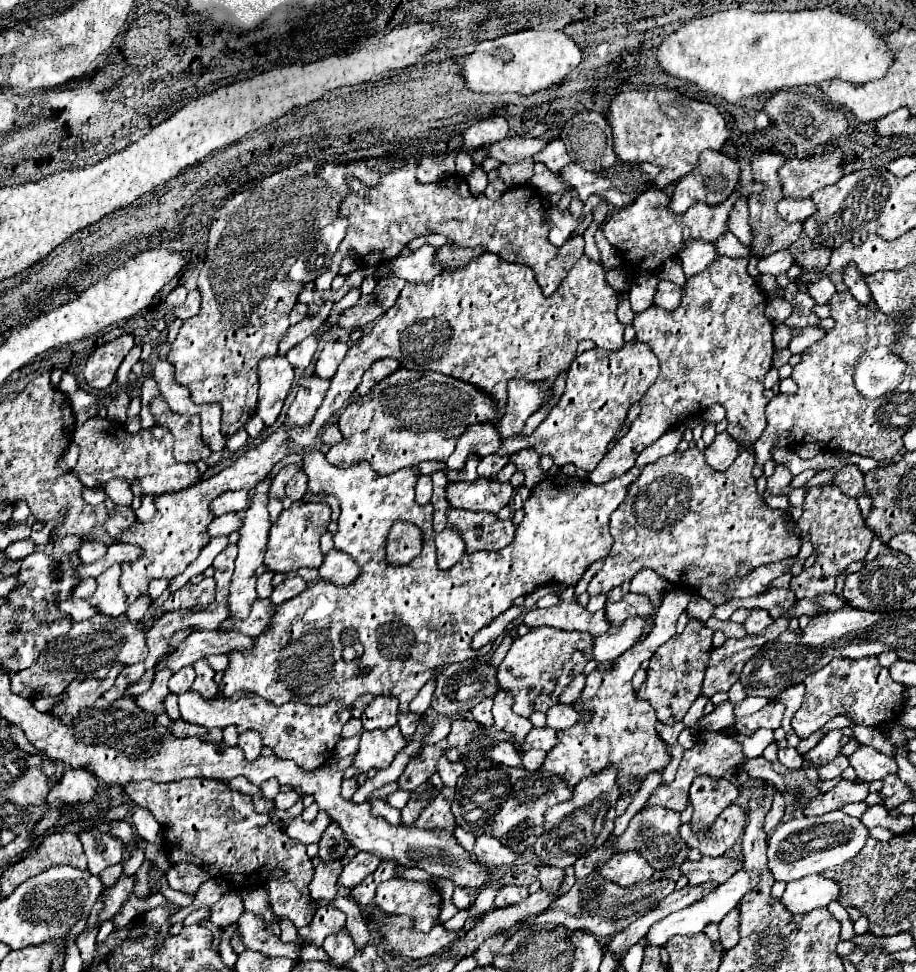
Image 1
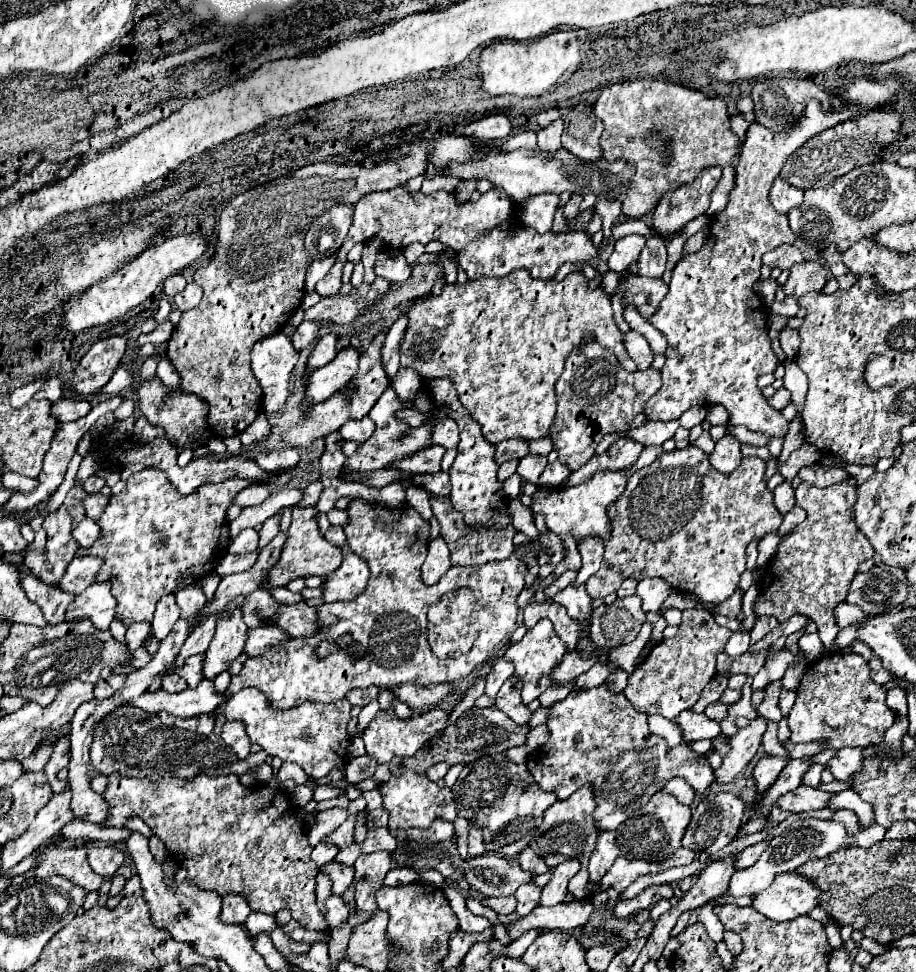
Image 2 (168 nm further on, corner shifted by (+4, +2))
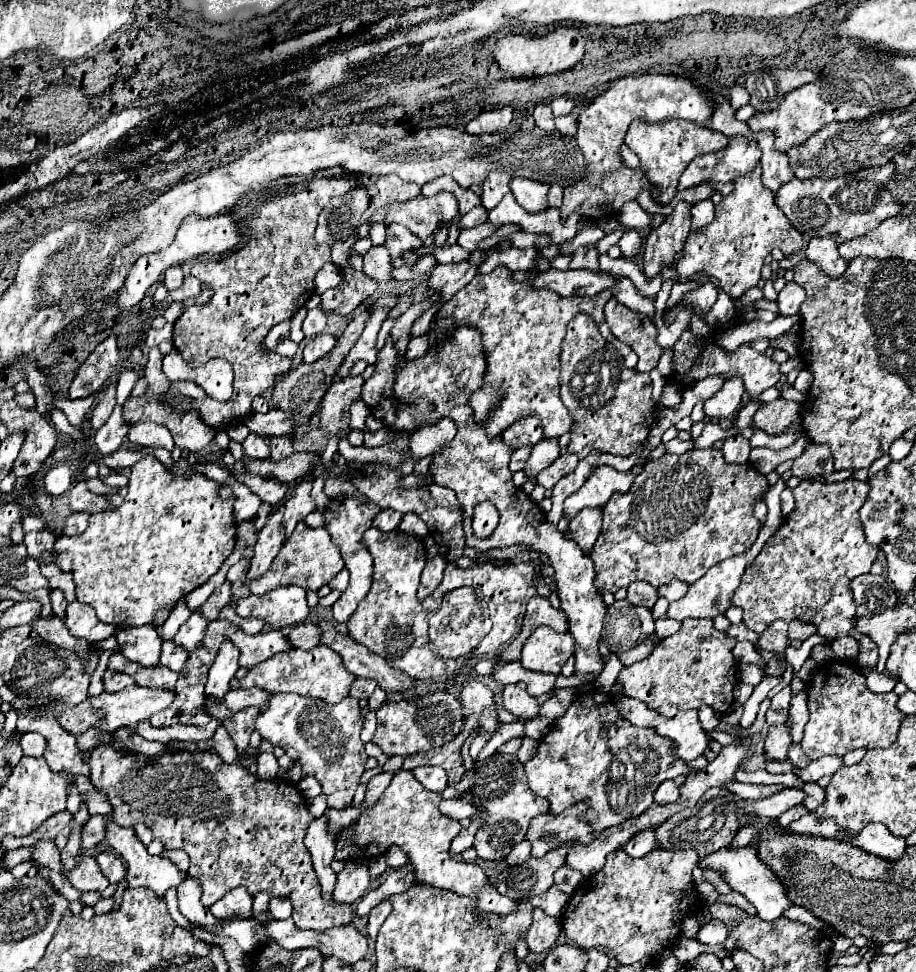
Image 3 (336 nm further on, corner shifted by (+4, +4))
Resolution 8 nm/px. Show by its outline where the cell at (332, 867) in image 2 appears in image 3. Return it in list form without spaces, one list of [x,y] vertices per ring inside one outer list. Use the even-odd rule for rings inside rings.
[[[351,860],[337,874],[337,886],[335,886],[333,898],[335,898],[335,902],[353,904],[363,898],[367,886],[369,886],[367,864],[359,862],[359,860]]]

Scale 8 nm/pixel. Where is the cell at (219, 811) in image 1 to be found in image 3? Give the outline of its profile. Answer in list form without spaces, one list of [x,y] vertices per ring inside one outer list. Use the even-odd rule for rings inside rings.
[[[99,744],[89,754],[91,784],[95,786],[95,790],[105,792],[107,800],[111,802],[111,814],[107,814],[107,818],[99,814],[89,818],[83,828],[83,850],[95,848],[105,840],[107,822],[115,822],[119,826],[135,826],[143,822],[147,828],[151,828],[153,836],[165,844],[165,848],[181,848],[189,854],[191,862],[187,872],[191,878],[199,880],[203,890],[201,902],[207,908],[229,890],[245,886],[253,896],[259,892],[267,892],[271,898],[289,898],[293,904],[293,920],[297,928],[327,930],[351,922],[351,906],[337,904],[333,900],[325,902],[321,898],[319,882],[311,866],[311,854],[307,854],[307,846],[303,844],[307,826],[311,824],[313,816],[295,784],[251,776],[247,768],[239,764],[225,764],[215,752],[177,752],[139,760],[141,766],[137,770],[135,758],[115,752],[111,744]]]

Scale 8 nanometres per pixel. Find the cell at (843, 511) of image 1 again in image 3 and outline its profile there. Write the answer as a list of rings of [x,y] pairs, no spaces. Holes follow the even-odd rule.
[[[801,480],[793,490],[795,510],[785,518],[779,530],[767,540],[765,548],[759,552],[759,558],[751,566],[747,566],[739,588],[733,594],[731,604],[743,608],[743,622],[749,630],[761,634],[771,622],[783,618],[785,622],[803,620],[811,622],[817,628],[817,634],[827,640],[827,644],[835,642],[841,636],[847,636],[853,628],[855,620],[855,602],[851,598],[851,580],[859,574],[871,570],[871,564],[877,558],[877,546],[865,542],[863,526],[859,522],[859,508],[863,506],[869,492],[869,484],[861,480],[845,480],[845,482],[819,482],[819,480]]]

